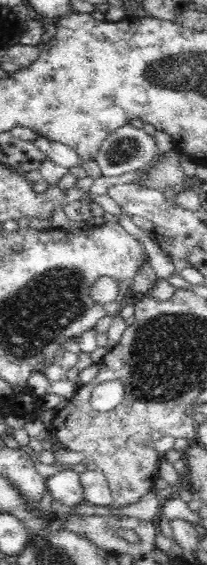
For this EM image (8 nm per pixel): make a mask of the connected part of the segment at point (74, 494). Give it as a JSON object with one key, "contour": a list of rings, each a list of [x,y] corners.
{"contour":[[[73,469],[57,472],[46,479],[53,500],[69,507],[85,504],[84,486],[80,483],[80,475]]]}

